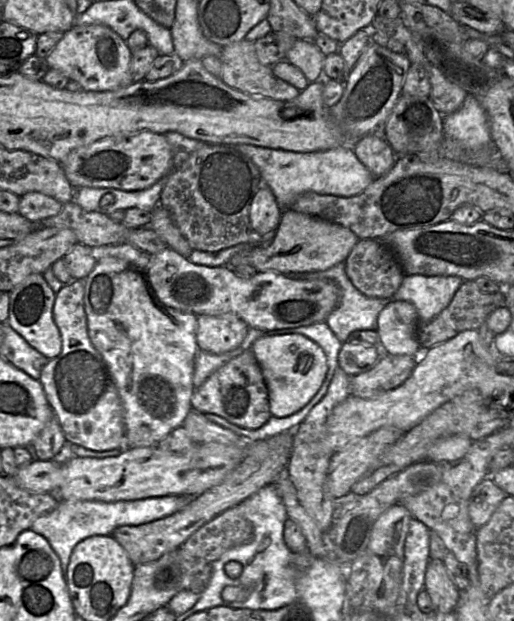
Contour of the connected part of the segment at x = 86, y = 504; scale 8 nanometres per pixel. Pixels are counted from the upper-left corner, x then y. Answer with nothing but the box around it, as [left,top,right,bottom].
[30,496,196,581]

